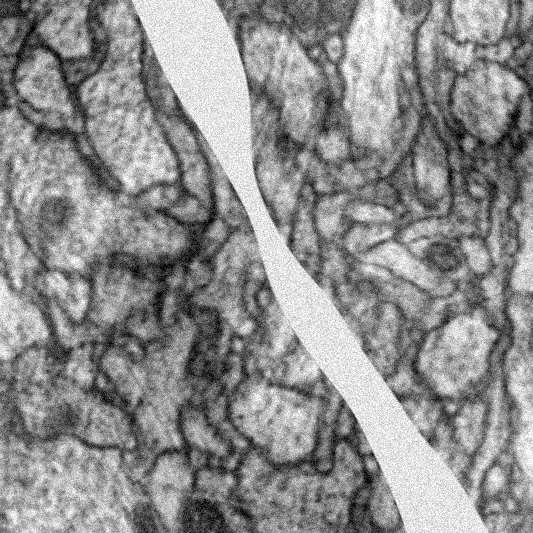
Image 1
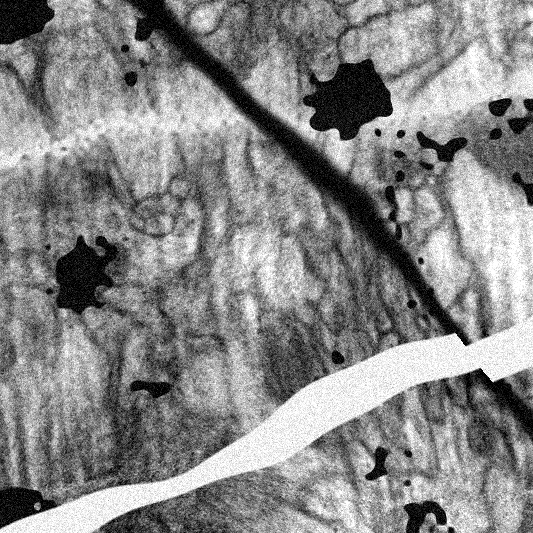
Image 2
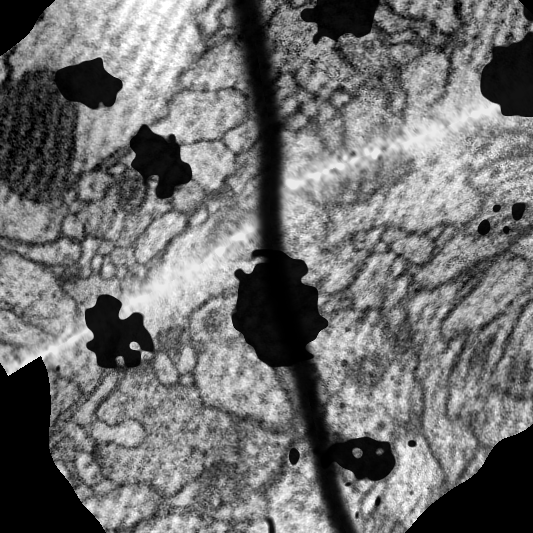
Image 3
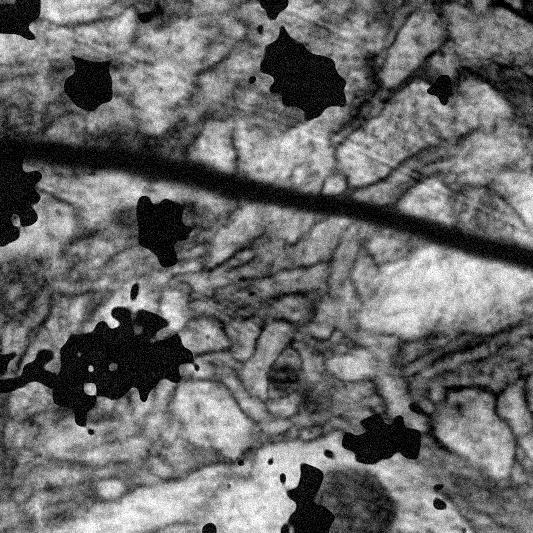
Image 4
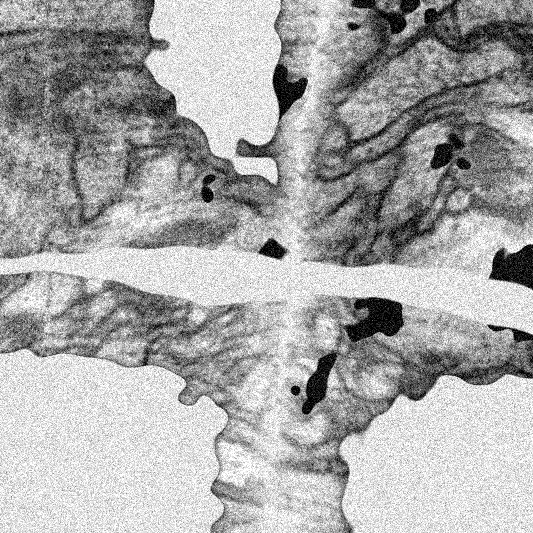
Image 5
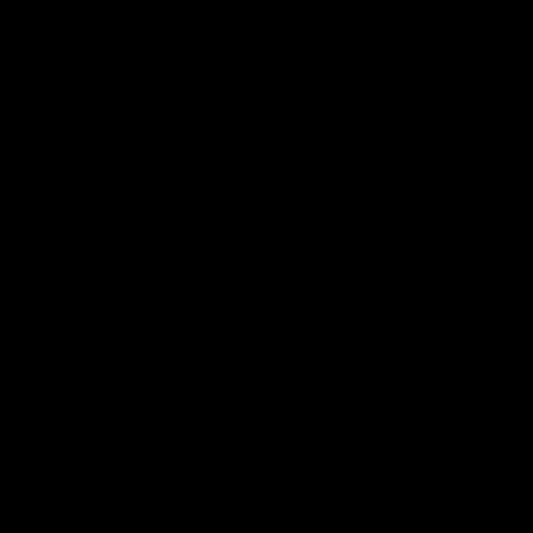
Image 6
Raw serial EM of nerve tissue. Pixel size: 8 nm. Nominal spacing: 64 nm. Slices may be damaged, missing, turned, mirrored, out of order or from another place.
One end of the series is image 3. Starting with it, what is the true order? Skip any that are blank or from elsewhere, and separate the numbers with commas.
3, 2, 4, 5, 1

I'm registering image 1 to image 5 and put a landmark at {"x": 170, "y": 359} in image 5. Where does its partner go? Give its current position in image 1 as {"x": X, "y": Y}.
{"x": 287, "y": 357}

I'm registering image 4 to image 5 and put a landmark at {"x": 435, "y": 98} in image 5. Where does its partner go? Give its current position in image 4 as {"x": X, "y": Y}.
{"x": 433, "y": 149}

